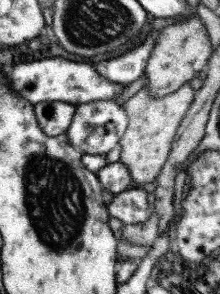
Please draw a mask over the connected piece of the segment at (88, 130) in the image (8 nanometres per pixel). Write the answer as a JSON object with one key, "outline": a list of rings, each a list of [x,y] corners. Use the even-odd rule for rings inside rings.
{"outline":[[[110,100],[75,105],[72,122],[64,138],[83,154],[104,154],[117,146],[127,129],[125,108]]]}

